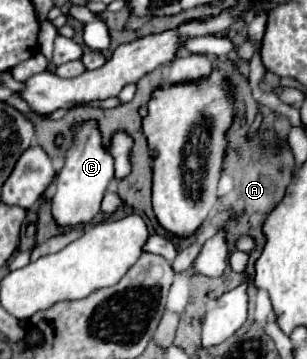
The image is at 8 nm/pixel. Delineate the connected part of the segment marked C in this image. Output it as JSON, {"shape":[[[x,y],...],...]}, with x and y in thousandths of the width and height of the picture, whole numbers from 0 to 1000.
{"shape":[[[313,331],[267,337],[241,365],[241,398],[215,415],[208,465],[176,504],[176,549],[169,549],[169,599],[189,627],[254,627],[293,621],[326,588],[332,549],[352,515],[371,504],[371,437],[332,398],[332,370]]]}

